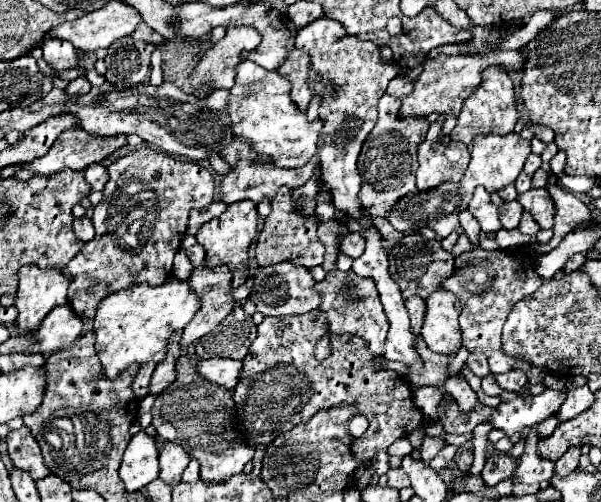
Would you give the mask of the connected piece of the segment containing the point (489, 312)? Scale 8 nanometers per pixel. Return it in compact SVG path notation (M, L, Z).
M475 249L459 255L455 259L455 275L445 279L441 287L459 297L463 311L459 317L463 331L463 345L469 351L481 351L489 359L489 369L493 375L507 373L517 359L503 355L501 349L501 329L511 311L511 307L535 293L543 279L535 273L535 263L529 253L523 251L485 251Z

